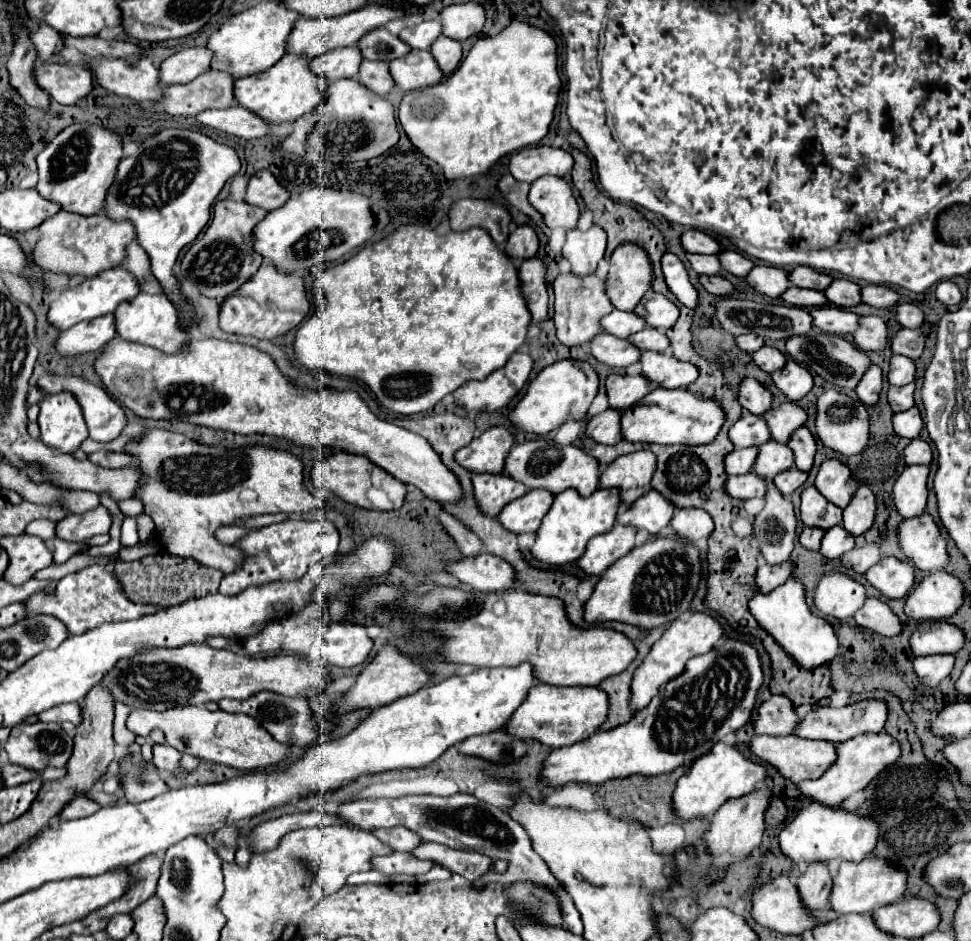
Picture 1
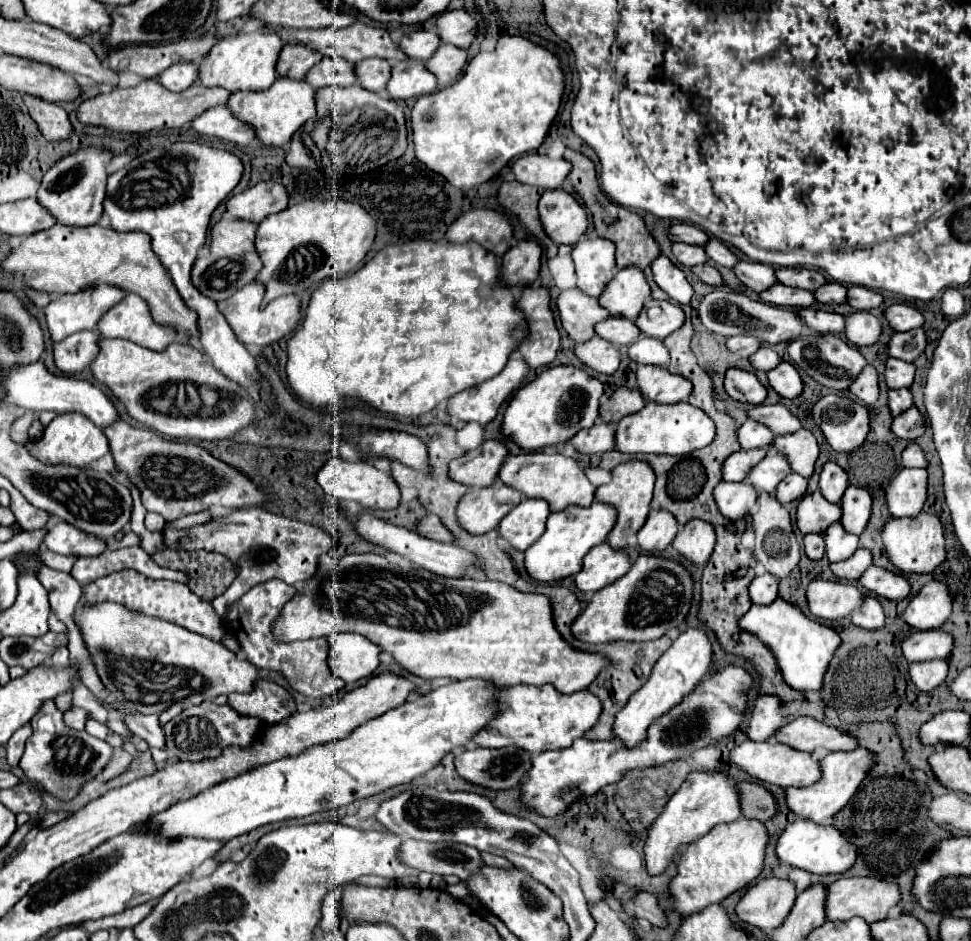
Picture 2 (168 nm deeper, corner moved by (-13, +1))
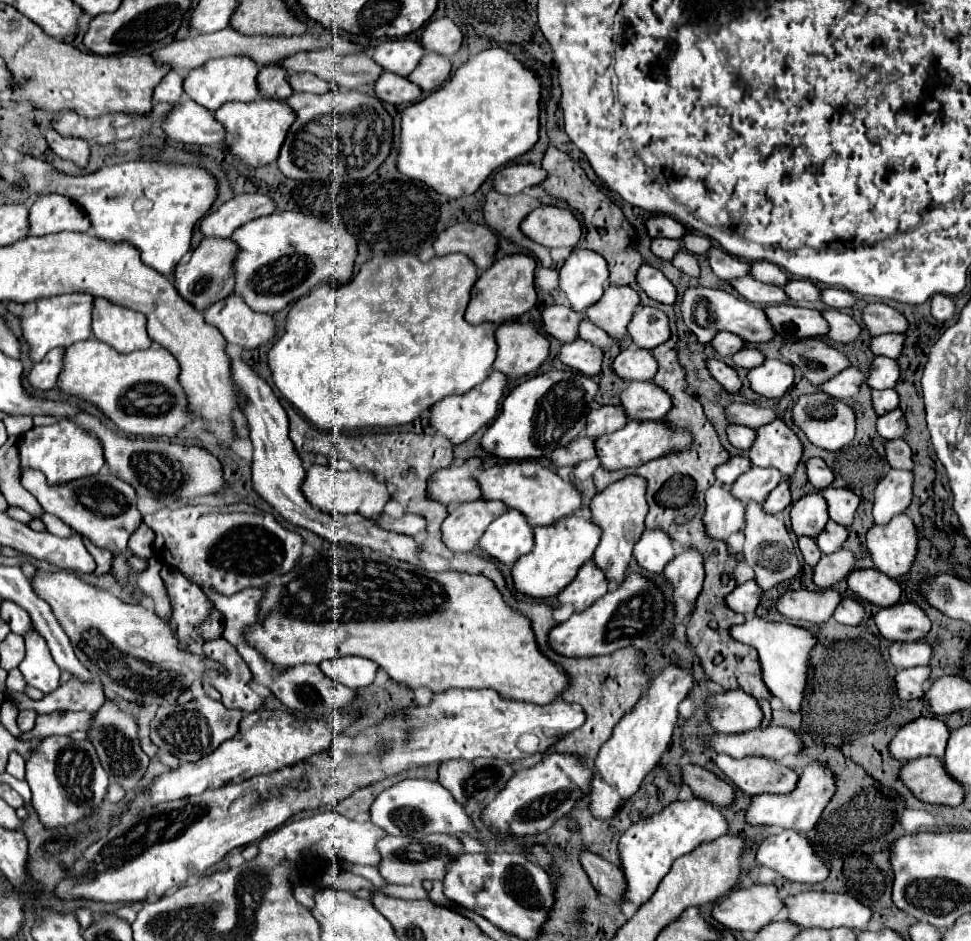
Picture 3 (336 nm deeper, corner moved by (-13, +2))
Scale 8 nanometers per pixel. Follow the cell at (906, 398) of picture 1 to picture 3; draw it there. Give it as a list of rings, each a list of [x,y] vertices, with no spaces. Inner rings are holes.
[[[885,389],[885,391],[873,391],[873,407],[877,415],[885,415],[893,409],[899,407],[899,395],[895,389]]]

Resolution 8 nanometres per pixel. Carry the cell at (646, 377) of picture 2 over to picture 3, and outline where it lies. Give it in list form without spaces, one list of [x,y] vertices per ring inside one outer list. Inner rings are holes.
[[[633,381],[627,385],[625,393],[621,393],[621,405],[625,407],[627,417],[645,421],[663,419],[673,407],[673,401],[669,393],[653,381]]]

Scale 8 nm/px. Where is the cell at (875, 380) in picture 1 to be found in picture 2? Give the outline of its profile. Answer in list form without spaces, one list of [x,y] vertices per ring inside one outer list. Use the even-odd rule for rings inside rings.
[[[865,366],[861,370],[861,374],[851,382],[849,392],[859,402],[863,402],[865,406],[873,406],[873,402],[877,402],[877,394],[879,394],[879,388],[877,388],[877,370],[873,366]]]

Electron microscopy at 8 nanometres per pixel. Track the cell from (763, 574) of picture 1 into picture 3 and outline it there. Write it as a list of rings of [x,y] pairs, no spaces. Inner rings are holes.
[[[747,581],[743,585],[739,585],[737,589],[733,589],[729,595],[727,595],[727,605],[737,611],[737,613],[743,613],[747,617],[753,617],[755,615],[755,609],[761,601],[761,587],[757,585],[757,581]]]

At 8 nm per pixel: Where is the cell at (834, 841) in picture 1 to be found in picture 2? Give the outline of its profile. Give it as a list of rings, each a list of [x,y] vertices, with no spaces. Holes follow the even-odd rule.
[[[801,818],[789,824],[785,832],[779,836],[775,854],[779,862],[791,864],[793,868],[801,868],[801,870],[807,870],[819,876],[821,874],[841,874],[849,870],[849,866],[853,866],[853,858],[855,858],[853,848],[849,848],[849,840],[841,838],[841,834],[833,830],[833,826],[819,826],[815,822],[805,822]]]

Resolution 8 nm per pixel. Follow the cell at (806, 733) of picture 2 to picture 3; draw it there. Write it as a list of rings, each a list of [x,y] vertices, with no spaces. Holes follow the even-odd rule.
[[[765,727],[753,729],[753,733],[739,735],[715,735],[707,745],[717,753],[727,753],[731,757],[761,755],[775,761],[785,757],[795,757],[801,753],[801,739],[789,727]]]

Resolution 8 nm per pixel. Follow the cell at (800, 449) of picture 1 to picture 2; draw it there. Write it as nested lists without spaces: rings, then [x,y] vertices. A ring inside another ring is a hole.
[[[801,428],[793,434],[775,436],[771,448],[787,458],[793,472],[801,474],[803,478],[809,478],[813,474],[813,466],[819,456],[819,444],[809,430]]]

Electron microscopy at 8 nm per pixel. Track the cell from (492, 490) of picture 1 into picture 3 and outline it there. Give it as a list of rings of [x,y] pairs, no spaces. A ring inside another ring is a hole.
[[[469,501],[451,509],[449,517],[443,521],[443,543],[451,551],[473,551],[479,537],[485,533],[489,523],[505,513],[501,501]]]

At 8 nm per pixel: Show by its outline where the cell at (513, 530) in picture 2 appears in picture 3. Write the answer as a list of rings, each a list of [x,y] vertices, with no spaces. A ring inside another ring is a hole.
[[[507,509],[487,527],[479,545],[487,555],[513,565],[521,555],[527,555],[533,549],[533,527],[517,509]]]

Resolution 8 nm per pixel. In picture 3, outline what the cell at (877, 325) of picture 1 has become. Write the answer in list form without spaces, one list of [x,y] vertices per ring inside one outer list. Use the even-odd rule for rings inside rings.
[[[829,309],[829,311],[823,311],[823,317],[829,323],[829,333],[825,335],[827,339],[837,341],[837,343],[851,343],[851,341],[859,339],[861,327],[857,325],[857,321],[851,315],[841,313],[837,309]]]

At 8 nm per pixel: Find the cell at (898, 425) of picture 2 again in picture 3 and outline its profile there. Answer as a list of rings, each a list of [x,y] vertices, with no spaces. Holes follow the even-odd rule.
[[[893,409],[877,419],[877,431],[885,439],[901,439],[907,431],[907,421],[901,409]]]

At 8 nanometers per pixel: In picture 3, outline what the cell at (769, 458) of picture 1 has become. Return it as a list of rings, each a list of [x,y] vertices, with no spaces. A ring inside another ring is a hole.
[[[751,467],[747,473],[743,473],[731,487],[731,493],[741,499],[749,501],[755,499],[759,503],[765,501],[765,497],[779,485],[781,473],[777,469],[765,469],[765,467]]]

